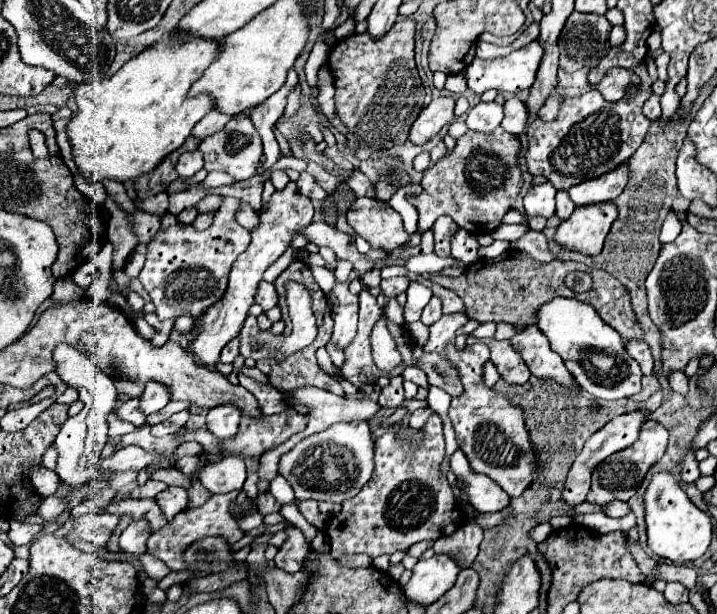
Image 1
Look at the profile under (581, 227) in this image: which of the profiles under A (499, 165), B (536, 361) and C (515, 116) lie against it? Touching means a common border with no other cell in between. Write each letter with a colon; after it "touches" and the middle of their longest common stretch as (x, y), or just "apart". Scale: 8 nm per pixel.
A: apart
B: apart
C: apart

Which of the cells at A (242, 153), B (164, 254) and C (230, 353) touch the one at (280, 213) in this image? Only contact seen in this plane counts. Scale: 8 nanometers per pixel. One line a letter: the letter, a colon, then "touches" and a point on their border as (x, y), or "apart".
A: apart
B: touches (227, 280)
C: touches (225, 345)

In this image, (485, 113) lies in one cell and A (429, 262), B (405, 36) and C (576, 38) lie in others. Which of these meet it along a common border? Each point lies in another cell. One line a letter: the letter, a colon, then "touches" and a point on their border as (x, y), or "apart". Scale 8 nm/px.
A: apart
B: apart
C: apart

